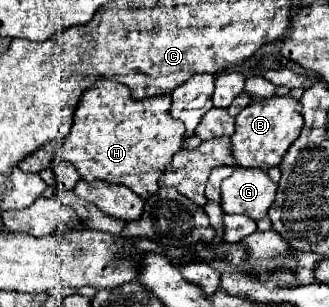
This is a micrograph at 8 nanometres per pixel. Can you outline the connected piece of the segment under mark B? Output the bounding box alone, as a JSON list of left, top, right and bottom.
[231,97,303,169]

